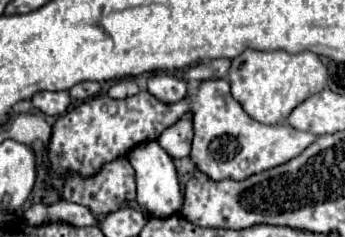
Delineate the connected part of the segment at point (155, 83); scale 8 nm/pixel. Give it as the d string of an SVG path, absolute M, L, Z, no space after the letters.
M154 75L148 79L148 93L164 105L172 105L186 97L186 83L172 75Z

